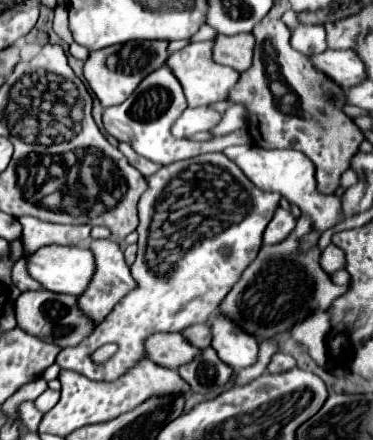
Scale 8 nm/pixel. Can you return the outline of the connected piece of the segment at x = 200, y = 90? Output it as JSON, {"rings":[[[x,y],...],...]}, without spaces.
{"rings":[[[211,42],[187,44],[185,48],[169,54],[169,60],[165,62],[165,66],[169,66],[171,72],[175,74],[175,78],[181,82],[185,100],[191,108],[193,106],[207,106],[207,104],[219,102],[219,100],[227,100],[229,88],[233,88],[233,84],[239,80],[239,74],[233,68],[219,66],[217,62],[213,62]]]}

